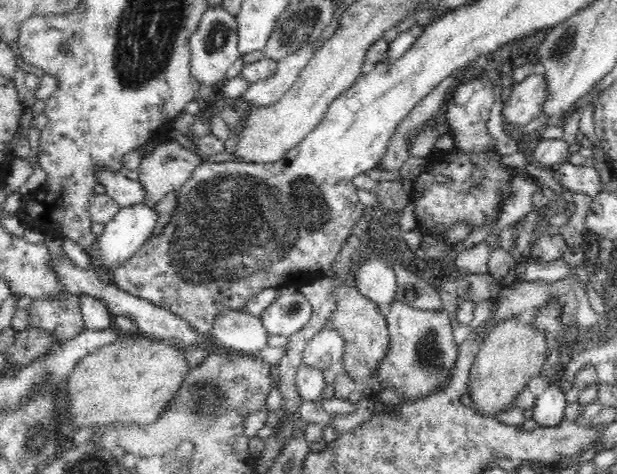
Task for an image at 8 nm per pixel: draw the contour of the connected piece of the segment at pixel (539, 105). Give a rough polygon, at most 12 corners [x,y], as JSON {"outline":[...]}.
{"outline":[[544,73],[511,88],[502,109],[508,124],[522,127],[543,113],[549,99]]}

